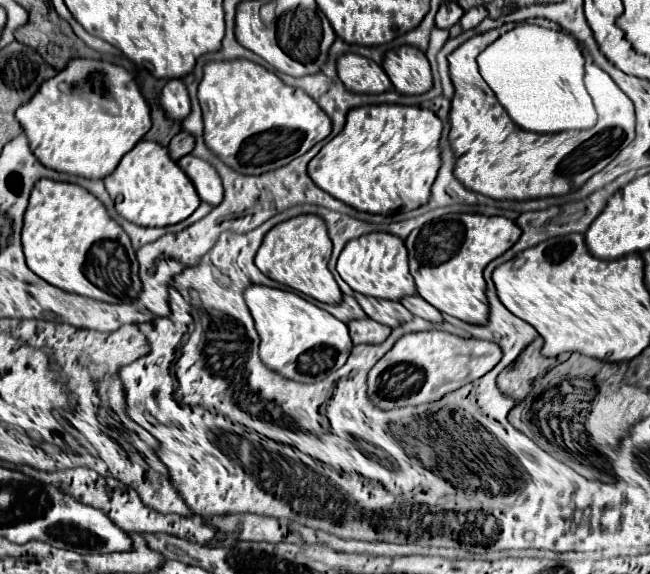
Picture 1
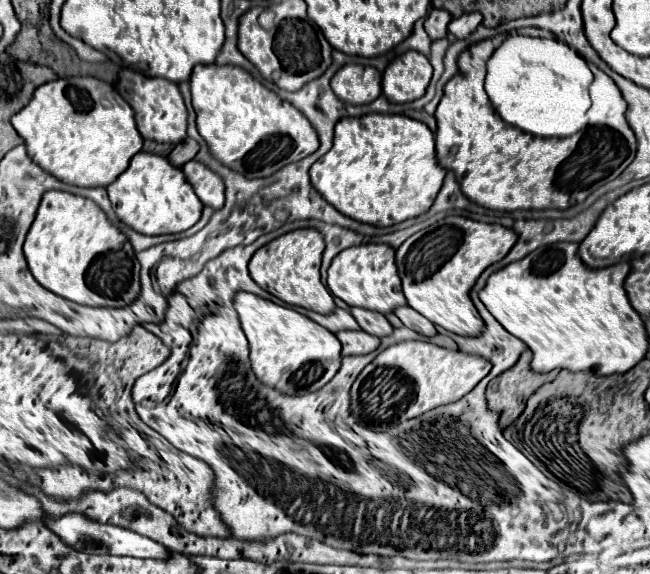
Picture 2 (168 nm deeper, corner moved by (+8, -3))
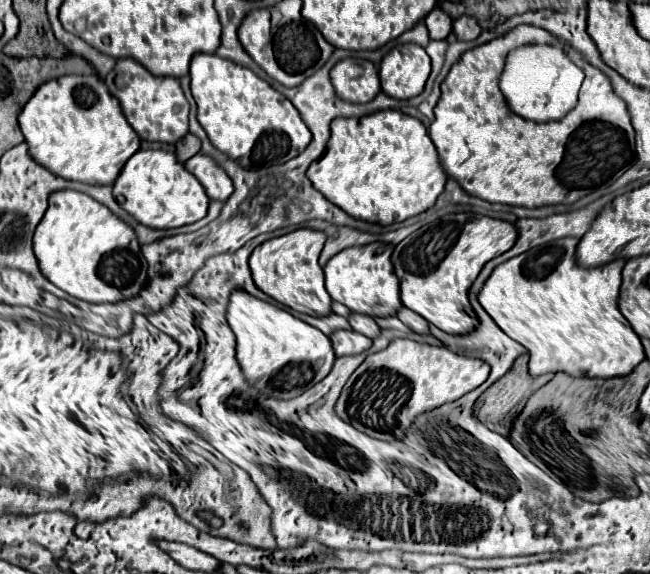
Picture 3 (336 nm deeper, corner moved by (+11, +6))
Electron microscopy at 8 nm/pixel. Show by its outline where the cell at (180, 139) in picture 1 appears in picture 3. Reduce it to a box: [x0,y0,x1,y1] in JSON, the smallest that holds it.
[175,133,201,163]

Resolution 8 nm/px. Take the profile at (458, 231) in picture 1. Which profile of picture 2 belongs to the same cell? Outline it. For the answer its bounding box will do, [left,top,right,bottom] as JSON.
[396,216,514,336]

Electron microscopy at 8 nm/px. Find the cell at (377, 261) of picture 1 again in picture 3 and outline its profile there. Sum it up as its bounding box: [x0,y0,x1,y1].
[323,241,403,317]

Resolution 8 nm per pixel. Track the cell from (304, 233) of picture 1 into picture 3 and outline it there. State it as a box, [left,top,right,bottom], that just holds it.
[249,229,333,317]

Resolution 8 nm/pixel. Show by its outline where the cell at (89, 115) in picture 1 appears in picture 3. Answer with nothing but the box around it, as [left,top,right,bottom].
[19,75,141,185]

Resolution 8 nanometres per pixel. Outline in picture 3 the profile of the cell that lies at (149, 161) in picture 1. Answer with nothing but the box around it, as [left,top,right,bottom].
[113,149,209,229]

